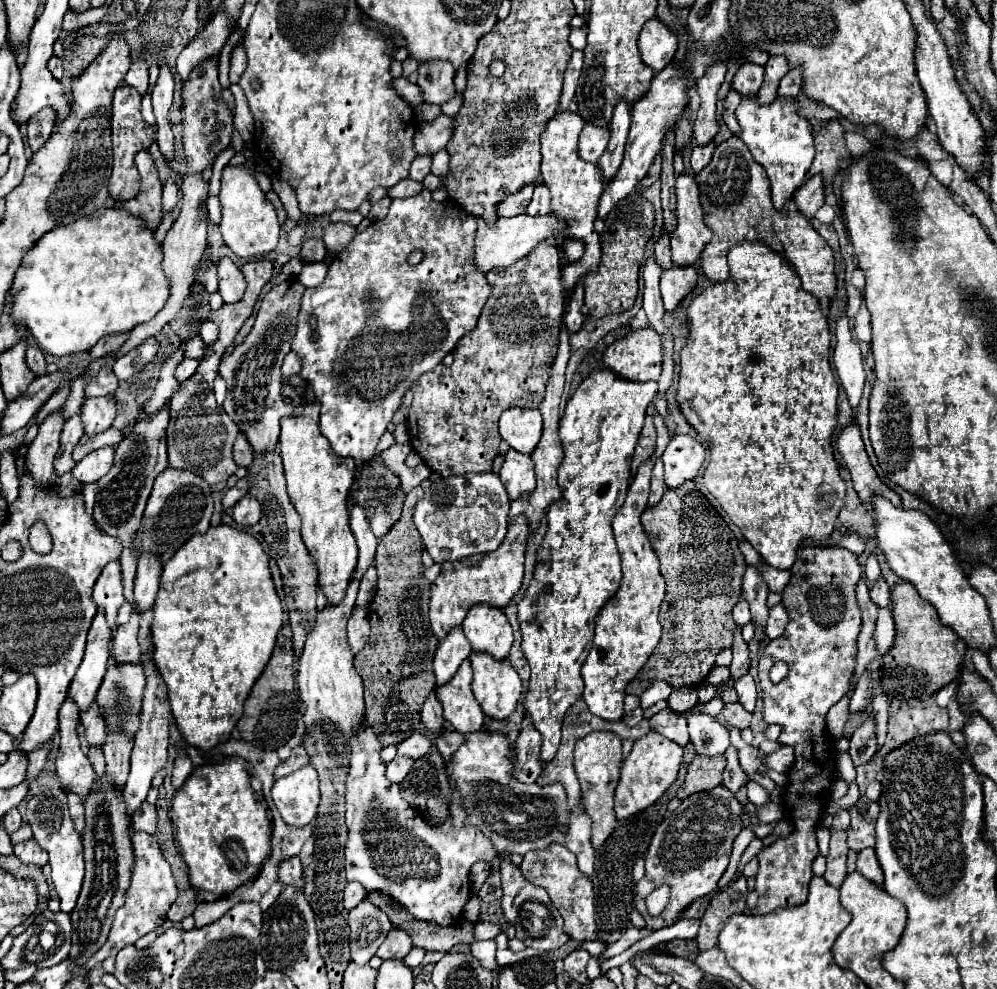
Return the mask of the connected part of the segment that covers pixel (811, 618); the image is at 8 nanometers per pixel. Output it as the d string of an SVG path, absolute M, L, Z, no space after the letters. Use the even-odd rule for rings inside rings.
M807 546L801 548L793 568L791 568L791 582L783 590L783 604L789 612L789 624L783 632L783 638L771 640L767 648L763 650L763 656L759 660L759 684L763 690L763 720L767 724L779 724L781 734L777 738L779 744L791 746L795 750L795 762L793 768L787 772L787 786L783 790L783 808L787 812L787 818L793 824L793 832L785 840L777 840L773 846L763 848L757 854L759 870L755 874L755 890L759 894L759 902L755 906L755 914L765 914L775 908L787 908L787 906L799 906L807 900L807 884L813 876L813 860L819 856L815 830L819 826L819 820L823 818L823 808L829 800L829 790L835 782L835 764L837 764L837 752L829 748L827 754L827 742L831 734L827 734L827 712L833 704L837 704L843 696L851 696L851 680L855 672L855 644L857 634L861 630L861 612L855 602L855 586L861 578L861 564L857 562L857 556L851 554L845 548L839 546ZM783 660L789 666L789 674L775 686L769 680L771 666Z

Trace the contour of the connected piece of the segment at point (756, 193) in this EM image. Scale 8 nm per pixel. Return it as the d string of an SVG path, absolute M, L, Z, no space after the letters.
M731 136L727 142L715 148L709 166L695 176L701 190L701 206L705 212L705 224L713 230L713 240L705 246L701 256L701 268L713 282L729 278L727 252L739 242L763 242L773 252L781 254L785 262L797 272L803 288L817 300L831 300L837 294L835 260L829 244L813 230L809 220L801 216L795 202L787 202L783 210L775 210L769 194L769 180L763 166L755 162L743 140Z

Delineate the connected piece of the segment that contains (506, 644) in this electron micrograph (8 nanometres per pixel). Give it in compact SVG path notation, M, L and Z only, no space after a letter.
M475 604L467 612L463 632L475 652L489 652L497 660L507 658L513 644L513 630L507 616L503 610L487 604Z

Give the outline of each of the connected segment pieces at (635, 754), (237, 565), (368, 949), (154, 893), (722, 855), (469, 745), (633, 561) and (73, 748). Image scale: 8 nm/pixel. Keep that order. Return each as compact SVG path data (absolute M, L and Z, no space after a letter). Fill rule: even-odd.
M649 732L647 736L635 740L631 754L623 762L621 778L619 778L617 790L615 790L617 818L629 818L629 816L653 806L663 796L663 792L677 780L681 758L683 758L683 748L677 746L675 742L667 740L659 732Z
M225 524L209 528L209 532L187 540L187 544L183 544L169 562L165 562L161 588L153 604L153 658L167 682L171 710L187 744L207 752L229 740L239 716L243 716L243 702L271 658L283 624L281 620L283 608L271 578L269 556L247 532Z
M363 900L349 912L349 926L351 926L351 962L357 966L365 966L385 940L387 932L391 930L391 922L383 910L379 910L369 900Z
M133 832L131 840L133 840L133 850L135 850L133 882L137 886L139 896L127 896L125 904L117 910L115 922L113 922L113 928L111 928L111 934L109 934L107 942L103 944L103 948L97 954L93 954L89 958L89 962L85 966L85 972L91 970L95 964L103 962L107 956L115 956L123 946L135 944L141 936L159 928L167 920L167 912L169 912L171 904L177 900L177 884L173 880L171 866L165 862L155 836L147 834L147 832Z
M723 786L685 798L679 808L657 826L645 856L645 876L635 886L635 906L651 930L675 924L697 898L707 896L717 888L717 882L729 864L731 844L739 832L741 804L735 794ZM661 884L669 884L671 898L659 916L651 916L645 906L645 896Z
M471 732L467 742L457 750L447 766L447 774L455 790L465 796L467 824L479 828L491 838L499 854L525 854L529 850L543 850L551 842L559 842L569 848L579 862L579 870L593 878L595 874L595 850L591 846L591 820L583 808L567 812L567 796L561 784L541 788L539 784L521 784L511 776L513 770L513 748L507 736L497 732ZM569 820L569 826L565 826Z
M647 460L639 466L633 484L629 486L627 500L613 518L613 532L621 554L623 580L617 594L611 600L607 600L607 604L595 618L593 648L585 664L581 666L581 676L585 680L583 700L587 702L591 714L603 720L621 720L625 688L645 666L647 658L653 654L653 650L661 640L661 624L657 616L665 596L665 580L659 572L659 558L653 552L639 520L643 510L647 508L649 476L653 466L655 466L653 460Z
M65 700L59 710L59 754L57 754L57 778L61 780L61 788L73 790L83 800L91 790L95 780L95 770L89 758L81 752L81 744L77 738L79 724L79 708L75 708L73 700Z

